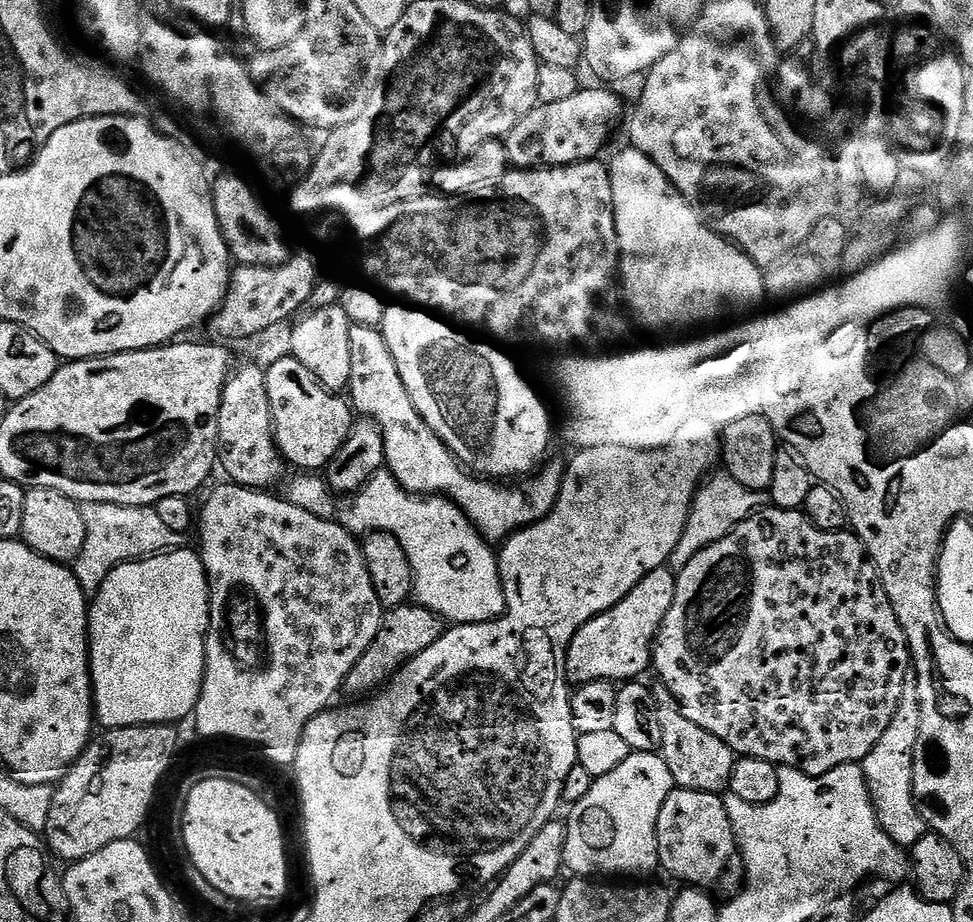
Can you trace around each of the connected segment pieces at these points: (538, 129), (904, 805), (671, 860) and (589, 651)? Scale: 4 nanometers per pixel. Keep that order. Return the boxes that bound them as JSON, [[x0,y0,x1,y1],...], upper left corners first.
[[503,86,620,170],[862,671,926,850],[656,787,744,898],[566,566,677,685]]

